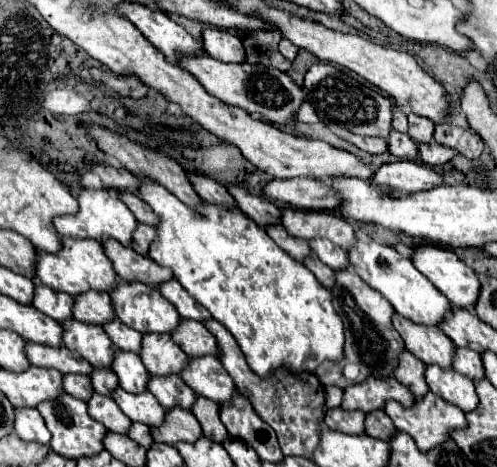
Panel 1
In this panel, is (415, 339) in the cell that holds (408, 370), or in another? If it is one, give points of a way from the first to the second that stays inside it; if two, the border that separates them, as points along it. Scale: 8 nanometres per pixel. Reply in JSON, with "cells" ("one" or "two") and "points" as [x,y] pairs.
{"cells":"two","points":[[405,351],[411,352],[416,358],[418,358],[418,360],[421,360],[422,362],[424,362],[424,364],[427,365]]}

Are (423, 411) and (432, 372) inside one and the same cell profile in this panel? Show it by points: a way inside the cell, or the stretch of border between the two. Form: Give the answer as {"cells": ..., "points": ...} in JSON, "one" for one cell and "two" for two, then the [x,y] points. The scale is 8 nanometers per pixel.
{"cells":"two","points":[[430,391],[435,394],[435,397],[440,397],[443,401],[458,406],[460,410],[466,413]]}

